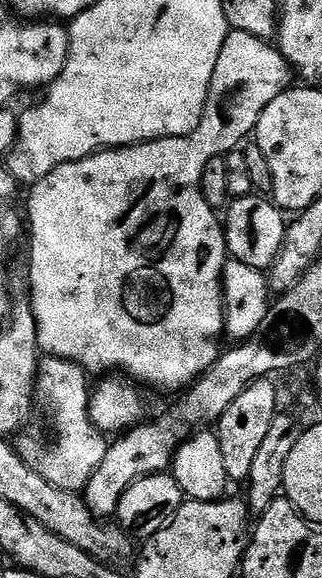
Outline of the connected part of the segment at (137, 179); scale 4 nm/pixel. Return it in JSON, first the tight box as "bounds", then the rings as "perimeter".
{"bounds":[26,30,292,393],"perimeter":[[[231,30],[226,35],[224,46],[220,46],[220,58],[216,58],[216,70],[212,70],[212,86],[208,86],[208,102],[204,102],[204,114],[200,126],[187,136],[165,136],[163,140],[146,140],[143,144],[130,144],[127,148],[104,148],[88,158],[56,166],[44,178],[29,185],[30,197],[26,200],[26,212],[30,215],[30,309],[34,312],[38,327],[38,346],[47,356],[64,358],[76,362],[87,373],[114,372],[119,368],[134,380],[159,388],[162,392],[181,393],[216,362],[220,355],[218,339],[223,339],[226,330],[226,303],[222,297],[222,272],[228,263],[226,234],[223,221],[215,209],[208,206],[202,193],[204,166],[217,156],[227,157],[258,127],[258,115],[268,102],[280,98],[280,94],[291,87],[292,69],[273,43]]]}

